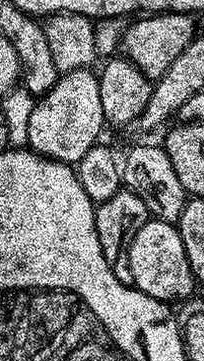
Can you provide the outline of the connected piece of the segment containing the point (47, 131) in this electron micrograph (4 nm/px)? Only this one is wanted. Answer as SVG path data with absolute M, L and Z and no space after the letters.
M90 68L64 72L55 85L36 100L29 118L27 145L46 159L76 165L83 154L98 144L105 124L97 75Z

